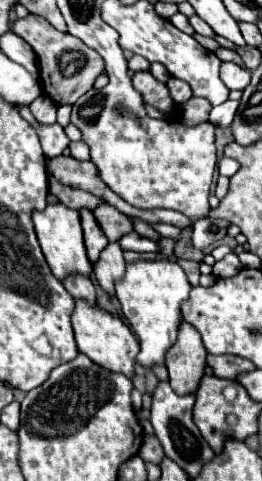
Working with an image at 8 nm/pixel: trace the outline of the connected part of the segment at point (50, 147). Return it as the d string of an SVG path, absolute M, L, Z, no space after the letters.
M20 110L22 116L34 126L40 142L42 142L42 150L44 150L44 156L46 158L54 158L54 156L60 156L64 154L64 150L68 148L70 140L68 136L64 134L64 128L60 124L52 124L52 126L44 126L40 124L34 116L30 116L30 110Z

